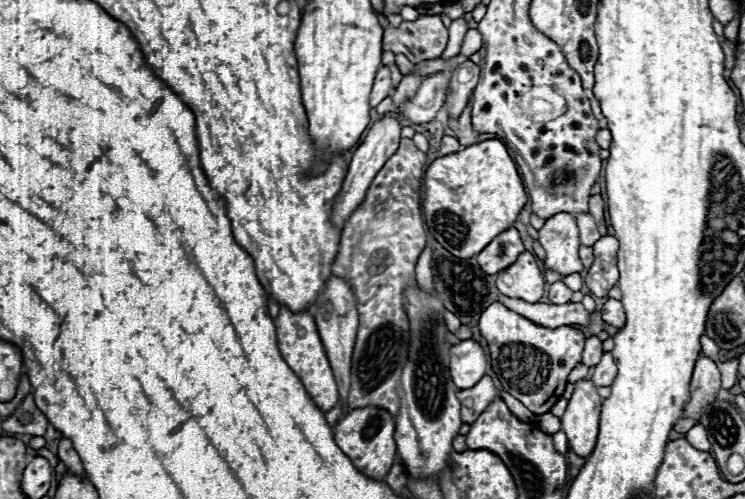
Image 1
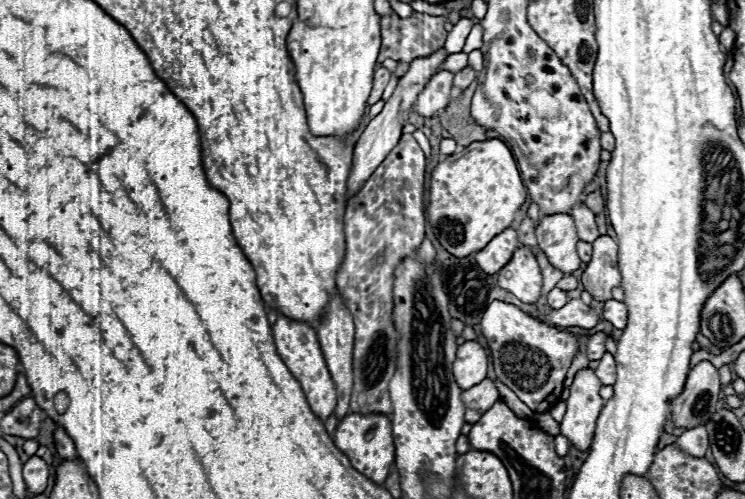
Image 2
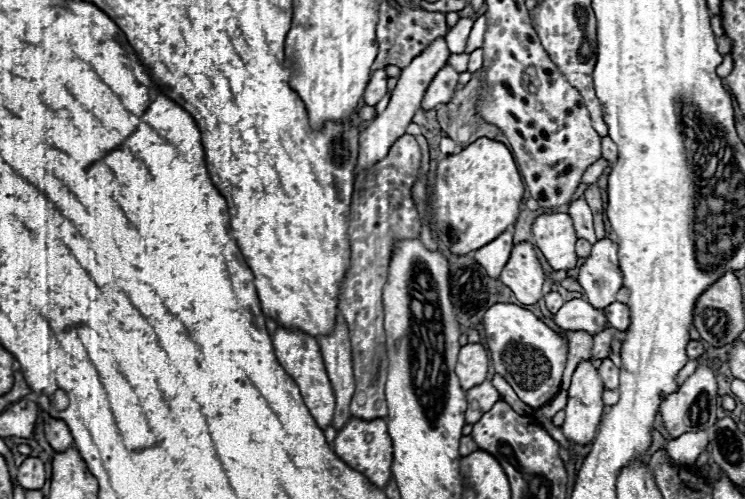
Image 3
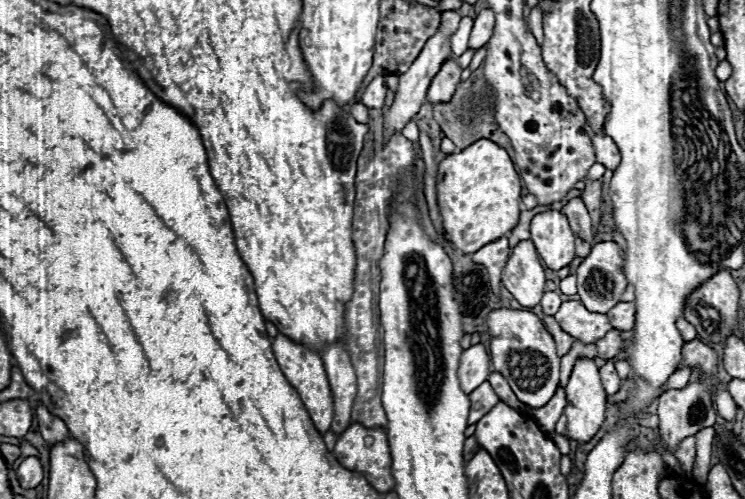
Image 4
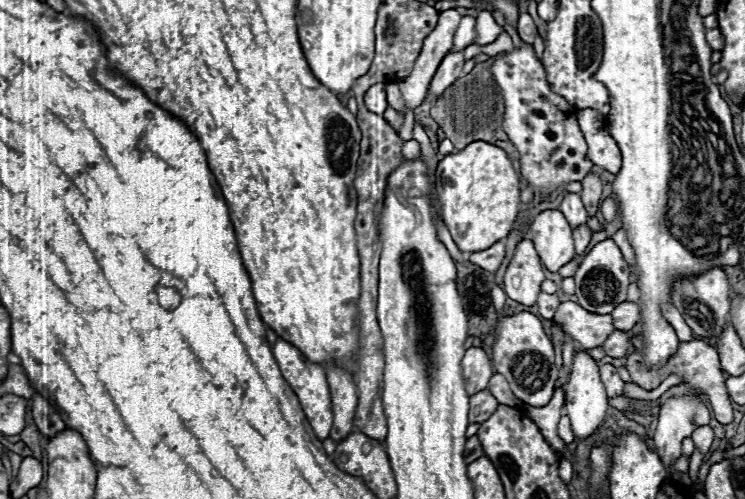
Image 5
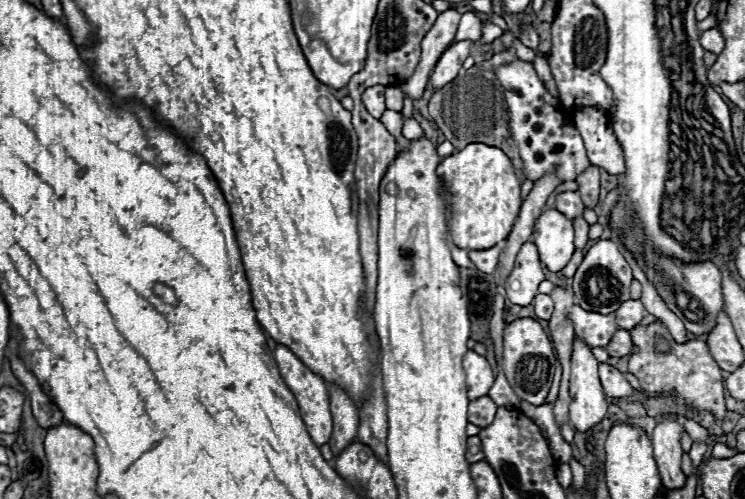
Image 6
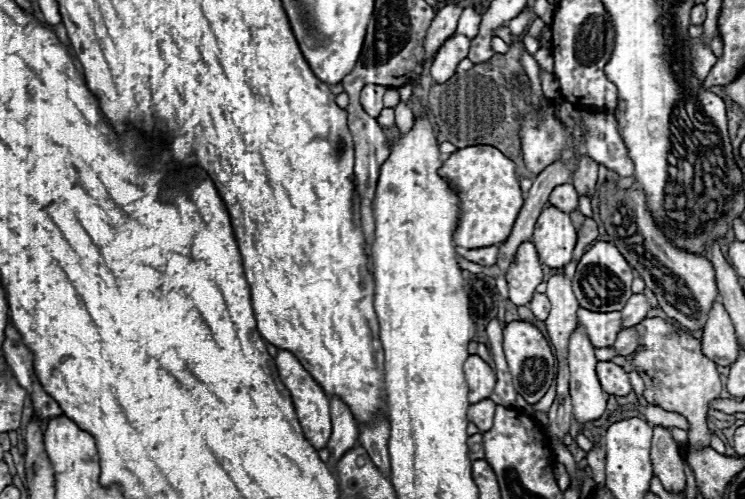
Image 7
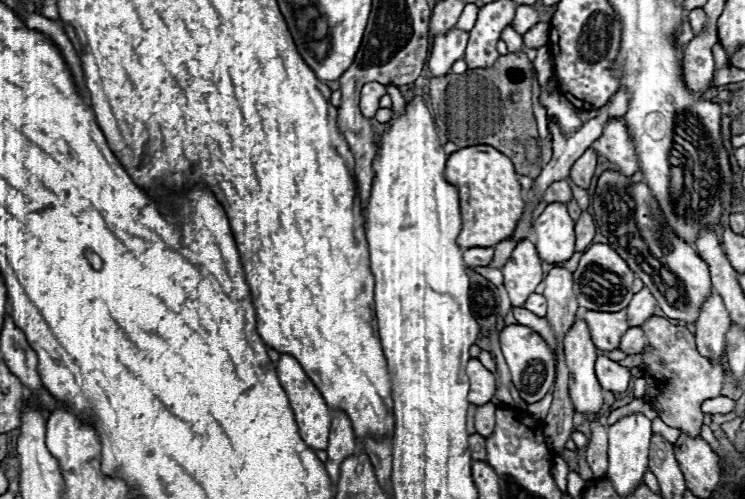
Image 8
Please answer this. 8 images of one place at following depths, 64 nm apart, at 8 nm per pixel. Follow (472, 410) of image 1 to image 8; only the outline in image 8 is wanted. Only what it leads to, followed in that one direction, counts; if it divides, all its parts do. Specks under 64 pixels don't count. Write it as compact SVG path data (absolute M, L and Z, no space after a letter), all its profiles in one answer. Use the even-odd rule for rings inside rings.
M492 402L476 408L476 432L482 434L484 438L488 438L492 434L492 428L494 428L494 412L496 412L496 406Z

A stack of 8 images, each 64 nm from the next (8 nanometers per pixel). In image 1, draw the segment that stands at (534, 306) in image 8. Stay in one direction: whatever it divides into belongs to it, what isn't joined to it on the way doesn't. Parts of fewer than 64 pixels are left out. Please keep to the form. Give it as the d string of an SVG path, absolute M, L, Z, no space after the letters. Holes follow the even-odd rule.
M554 282L548 290L548 298L552 304L566 304L570 300L570 296L572 296L572 290L566 288L562 282Z

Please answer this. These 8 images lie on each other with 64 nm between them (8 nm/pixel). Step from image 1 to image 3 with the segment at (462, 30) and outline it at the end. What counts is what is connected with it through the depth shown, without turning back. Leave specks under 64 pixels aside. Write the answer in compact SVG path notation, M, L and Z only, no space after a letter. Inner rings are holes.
M460 18L458 24L448 30L446 42L448 42L448 48L452 54L462 54L466 50L466 40L472 30L472 24L474 24L472 18Z

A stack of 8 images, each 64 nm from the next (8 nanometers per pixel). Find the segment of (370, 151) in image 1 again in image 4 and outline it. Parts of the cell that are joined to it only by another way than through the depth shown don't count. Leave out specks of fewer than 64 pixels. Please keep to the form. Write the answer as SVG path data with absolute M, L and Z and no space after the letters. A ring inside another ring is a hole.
M446 10L442 12L442 20L440 20L440 28L438 32L424 44L420 56L414 60L414 64L410 66L408 72L400 74L400 84L398 84L398 92L396 92L396 98L390 106L390 110L386 112L386 130L384 130L384 136L388 134L400 134L404 124L420 110L420 106L424 104L424 96L428 92L428 84L432 80L432 76L436 76L436 72L440 70L440 64L444 64L444 60L448 60L452 56L452 50L450 50L450 36L452 32L456 32L458 28L458 22L460 22L460 14L454 12L454 10Z

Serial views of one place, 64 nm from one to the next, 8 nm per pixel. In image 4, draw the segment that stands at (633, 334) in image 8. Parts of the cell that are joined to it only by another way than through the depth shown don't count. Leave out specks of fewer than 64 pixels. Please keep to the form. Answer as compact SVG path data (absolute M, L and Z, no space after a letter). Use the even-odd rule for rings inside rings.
M610 330L602 340L596 342L598 346L598 358L616 358L618 354L624 352L624 340L620 336L620 330Z

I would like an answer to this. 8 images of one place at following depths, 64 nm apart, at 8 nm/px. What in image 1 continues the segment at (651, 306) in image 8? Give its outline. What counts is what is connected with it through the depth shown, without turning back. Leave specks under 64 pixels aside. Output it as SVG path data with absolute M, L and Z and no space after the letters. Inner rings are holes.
M608 298L604 308L602 308L602 318L616 326L616 328L622 328L624 322L626 322L626 314L624 314L624 308L622 308L622 302L620 300L614 300L614 298Z

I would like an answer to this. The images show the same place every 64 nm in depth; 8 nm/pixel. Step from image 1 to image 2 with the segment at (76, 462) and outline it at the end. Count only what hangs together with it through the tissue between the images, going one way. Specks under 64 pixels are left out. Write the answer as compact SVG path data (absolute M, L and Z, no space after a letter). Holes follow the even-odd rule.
M54 424L54 444L56 444L56 450L58 450L58 456L60 458L76 458L74 442L64 432L64 428L60 424Z

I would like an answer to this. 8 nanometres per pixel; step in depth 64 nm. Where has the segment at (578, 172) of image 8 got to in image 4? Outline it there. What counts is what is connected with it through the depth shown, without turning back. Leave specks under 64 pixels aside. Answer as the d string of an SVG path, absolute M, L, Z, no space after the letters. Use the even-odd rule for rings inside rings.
M588 180L580 198L584 200L584 204L586 204L588 212L590 212L594 226L598 226L598 222L600 222L600 204L602 204L600 196L602 196L600 180Z

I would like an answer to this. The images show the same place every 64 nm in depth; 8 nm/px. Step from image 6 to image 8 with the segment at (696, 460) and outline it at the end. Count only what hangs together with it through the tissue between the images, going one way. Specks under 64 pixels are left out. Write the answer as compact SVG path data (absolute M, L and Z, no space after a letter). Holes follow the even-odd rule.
M654 316L648 322L644 322L640 328L644 328L650 350L644 352L642 364L646 366L644 378L648 382L646 396L648 402L658 410L660 418L676 426L690 436L698 436L698 430L702 426L702 410L700 404L708 398L720 396L720 390L724 386L724 368L722 364L714 364L708 358L704 358L696 350L694 334L686 326L674 326L668 322L668 318Z

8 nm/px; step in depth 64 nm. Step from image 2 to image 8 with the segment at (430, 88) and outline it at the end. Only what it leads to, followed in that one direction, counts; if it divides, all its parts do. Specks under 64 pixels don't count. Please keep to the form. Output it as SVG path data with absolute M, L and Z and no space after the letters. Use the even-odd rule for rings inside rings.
M450 28L448 32L434 36L428 60L428 68L432 70L432 74L446 76L452 64L464 56L466 44L468 44L468 32L458 28Z

